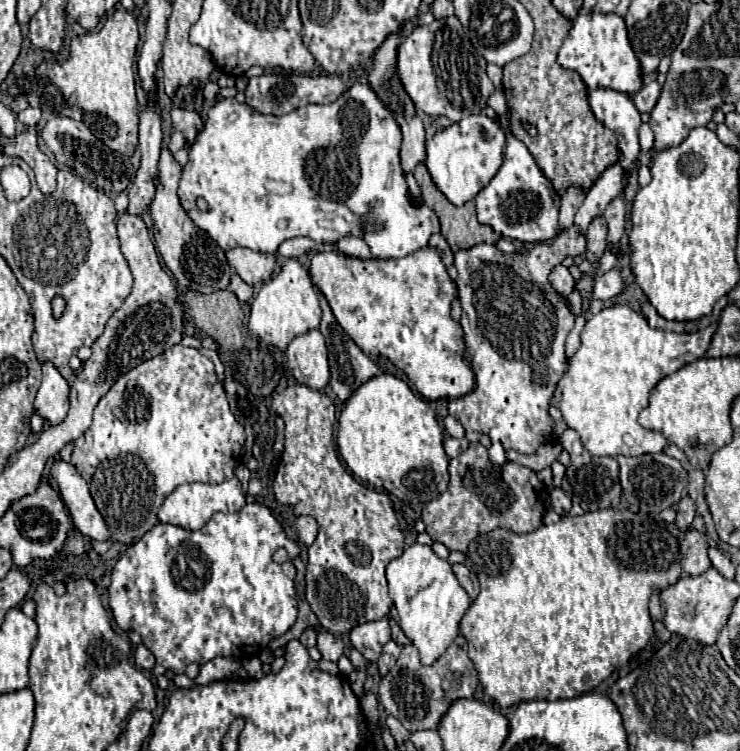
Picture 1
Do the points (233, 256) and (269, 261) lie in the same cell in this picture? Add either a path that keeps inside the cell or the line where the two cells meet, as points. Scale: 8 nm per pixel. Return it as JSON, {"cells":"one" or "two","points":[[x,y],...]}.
{"cells":"one","points":[[251,259]]}

